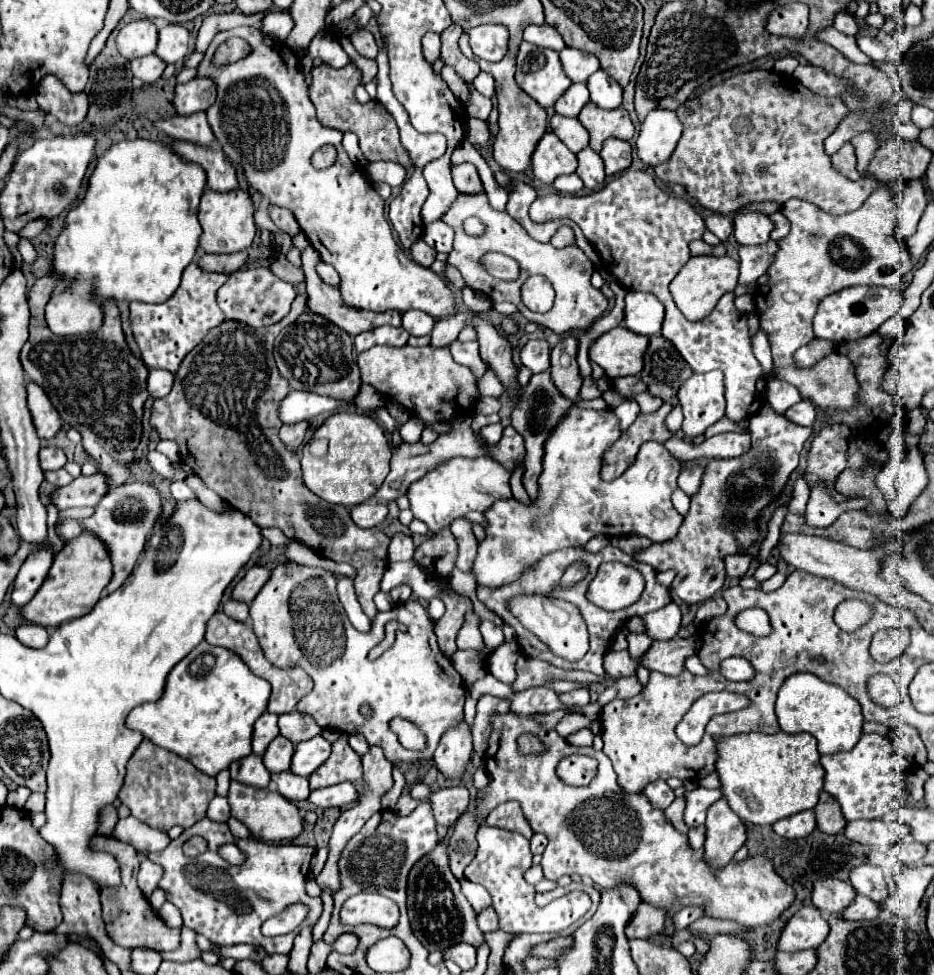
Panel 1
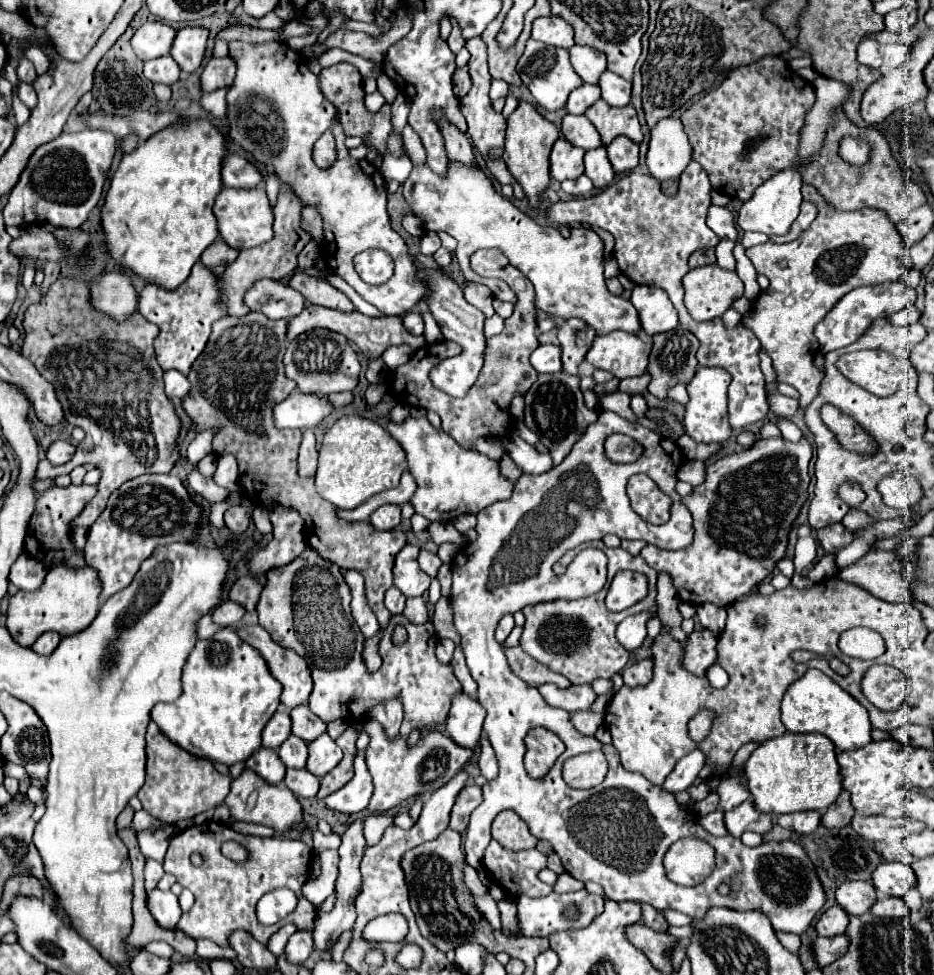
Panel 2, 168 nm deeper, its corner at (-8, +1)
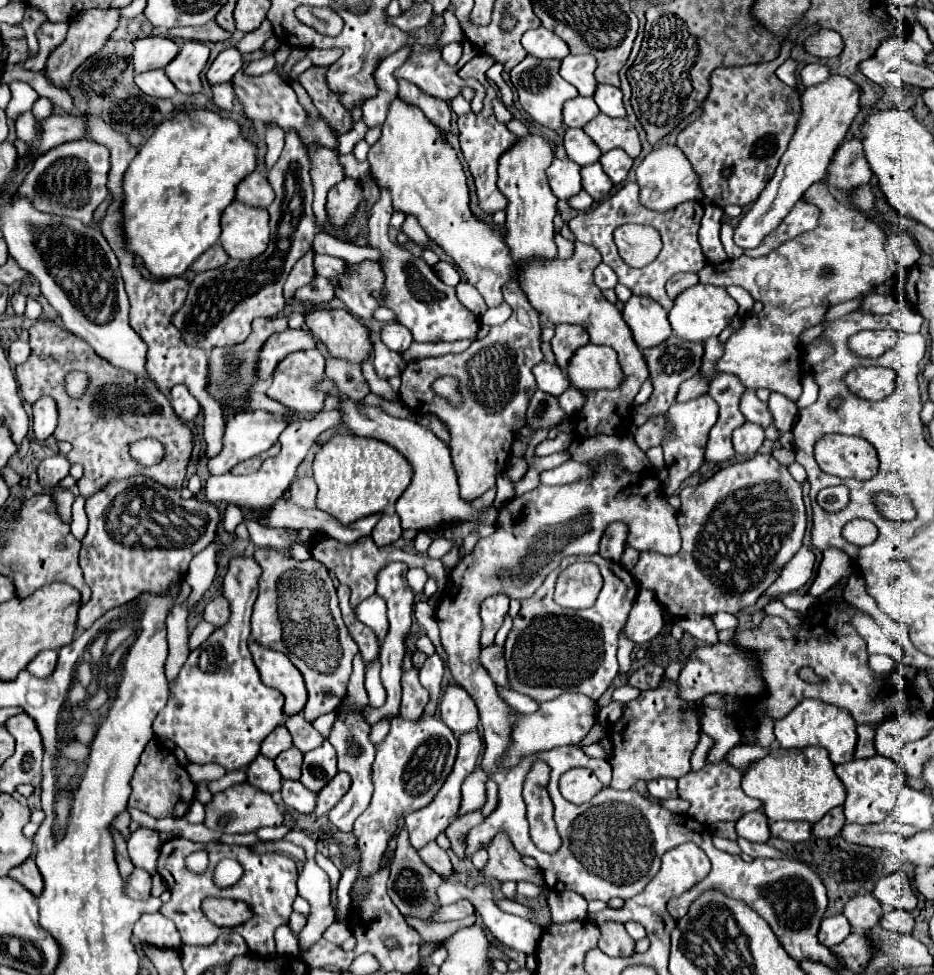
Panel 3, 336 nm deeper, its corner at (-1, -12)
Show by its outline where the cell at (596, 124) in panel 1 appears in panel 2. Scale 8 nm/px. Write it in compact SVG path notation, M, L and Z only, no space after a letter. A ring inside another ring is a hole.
M600 99L584 115L598 129L604 145L608 145L614 137L620 137L620 135L626 135L634 143L640 143L644 139L636 117L636 109L632 105L618 109L618 107L610 107L606 101Z

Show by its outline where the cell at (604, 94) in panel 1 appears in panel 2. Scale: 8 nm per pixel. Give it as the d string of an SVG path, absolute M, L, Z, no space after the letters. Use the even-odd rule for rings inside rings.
M612 71L602 73L600 89L602 89L602 99L606 103L610 103L612 107L624 107L624 105L630 103L632 83L622 79L620 75L614 75Z

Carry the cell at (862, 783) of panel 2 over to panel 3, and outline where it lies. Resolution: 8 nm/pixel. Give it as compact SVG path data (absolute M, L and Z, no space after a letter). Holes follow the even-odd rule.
M879 754L873 758L851 760L851 762L839 764L839 766L835 766L835 772L847 790L847 798L843 804L845 818L847 818L847 822L855 822L855 824L883 822L887 818L887 814L891 812L899 790L905 786L903 784L905 774L901 774L899 764L895 764L893 758L885 758Z

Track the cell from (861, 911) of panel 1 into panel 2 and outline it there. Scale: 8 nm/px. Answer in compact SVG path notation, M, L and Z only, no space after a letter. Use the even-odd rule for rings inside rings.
M878 897L872 913L878 917L908 917L910 909L902 897Z

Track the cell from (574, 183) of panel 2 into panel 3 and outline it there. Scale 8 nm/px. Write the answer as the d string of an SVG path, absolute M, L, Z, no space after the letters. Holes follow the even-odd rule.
M581 190L577 196L571 196L571 200L567 200L567 204L569 204L573 210L587 210L587 208L591 208L593 198L591 198L585 190Z

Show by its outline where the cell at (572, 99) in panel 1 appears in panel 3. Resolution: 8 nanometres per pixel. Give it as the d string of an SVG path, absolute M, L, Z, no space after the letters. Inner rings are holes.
M577 96L569 100L563 108L563 124L569 128L583 128L597 114L599 114L599 108L593 98Z

